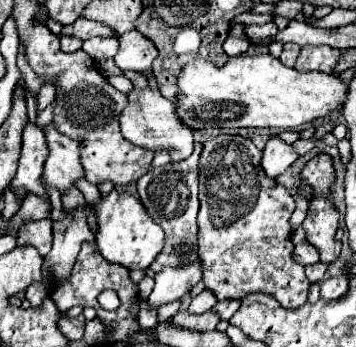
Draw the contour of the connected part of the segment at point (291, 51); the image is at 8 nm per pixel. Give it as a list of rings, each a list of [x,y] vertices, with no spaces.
[[[285,43],[283,45],[283,53],[281,53],[281,61],[287,65],[287,67],[293,67],[295,61],[299,57],[299,47],[295,43]]]

